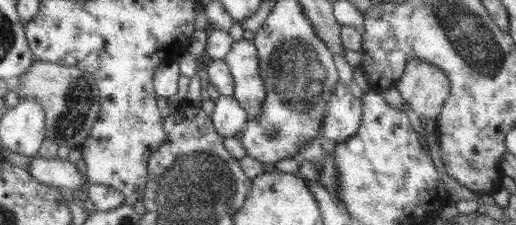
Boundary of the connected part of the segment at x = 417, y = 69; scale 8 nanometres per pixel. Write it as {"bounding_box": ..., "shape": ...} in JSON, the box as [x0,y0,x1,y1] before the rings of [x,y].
{"bounding_box":[396,58,450,121],"shape":[[[417,58],[408,61],[396,87],[405,102],[404,109],[416,112],[424,121],[436,120],[450,96],[450,79],[446,73]]]}

